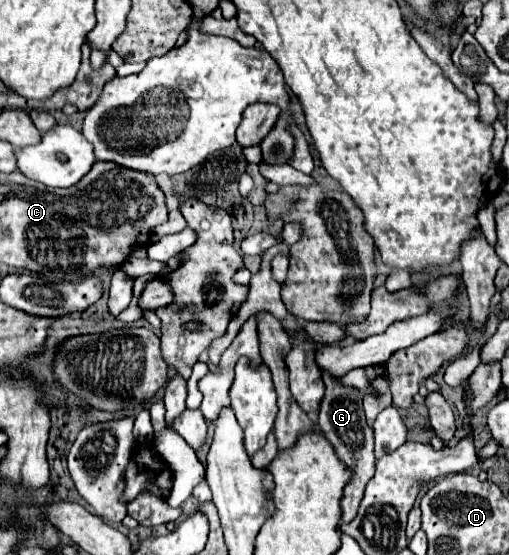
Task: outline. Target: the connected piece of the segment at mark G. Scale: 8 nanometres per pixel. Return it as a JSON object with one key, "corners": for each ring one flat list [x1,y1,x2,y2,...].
{"corners":[[324,374,324,384,326,384,326,394,322,398,320,406,320,420,318,426,326,440,334,446,338,458,346,464,346,468,352,472,350,482,346,484,346,490,342,494,342,522,350,522,356,516,358,504,364,496,364,488,368,480,374,476,374,436,372,428,366,424,364,410,362,410,362,394,356,388,342,388,338,384,338,378,332,378]]}

